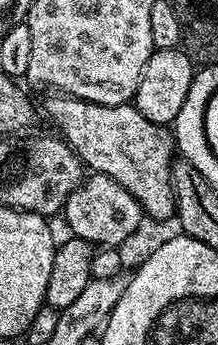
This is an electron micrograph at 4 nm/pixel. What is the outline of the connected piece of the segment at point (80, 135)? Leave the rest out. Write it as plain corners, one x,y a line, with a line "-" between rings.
54,92
49,96
51,98
46,102
46,114
58,125
57,133
65,138
83,164
93,173
108,176
116,180
116,184
128,188
128,192
132,192
132,196
136,196
136,200
142,205
143,215
147,219
155,218
156,221
162,222
165,218
175,217
174,188
170,180
170,172
176,147
173,133
167,127
152,124
133,104
124,106
92,104
88,100
73,98
70,94
61,92

